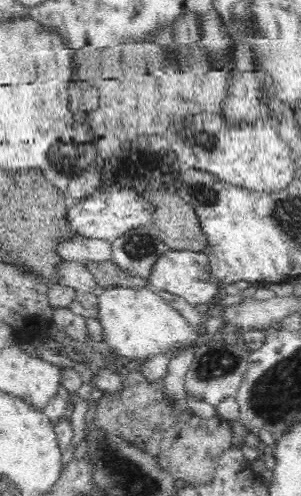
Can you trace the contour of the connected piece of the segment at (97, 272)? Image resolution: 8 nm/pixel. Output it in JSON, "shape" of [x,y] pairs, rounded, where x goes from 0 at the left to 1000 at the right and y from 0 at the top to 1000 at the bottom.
{"shape":[[[292,524],[279,536],[312,554],[312,567],[336,579],[425,577],[452,583],[492,579],[492,563],[439,556],[429,546],[399,540],[372,524],[346,528]]]}

